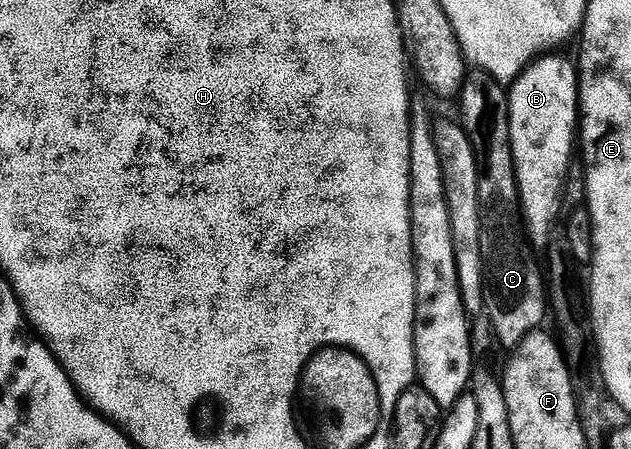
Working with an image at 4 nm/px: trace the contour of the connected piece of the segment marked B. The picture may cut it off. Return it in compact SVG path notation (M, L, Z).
M544 55L528 66L515 81L511 82L508 93L508 118L510 119L510 137L512 154L516 164L516 182L520 188L520 207L526 229L538 240L548 237L548 228L552 225L552 216L556 213L556 204L560 201L560 192L564 189L564 180L568 177L568 168L572 165L572 144L578 141L578 114L580 112L580 79L578 69L560 55Z

